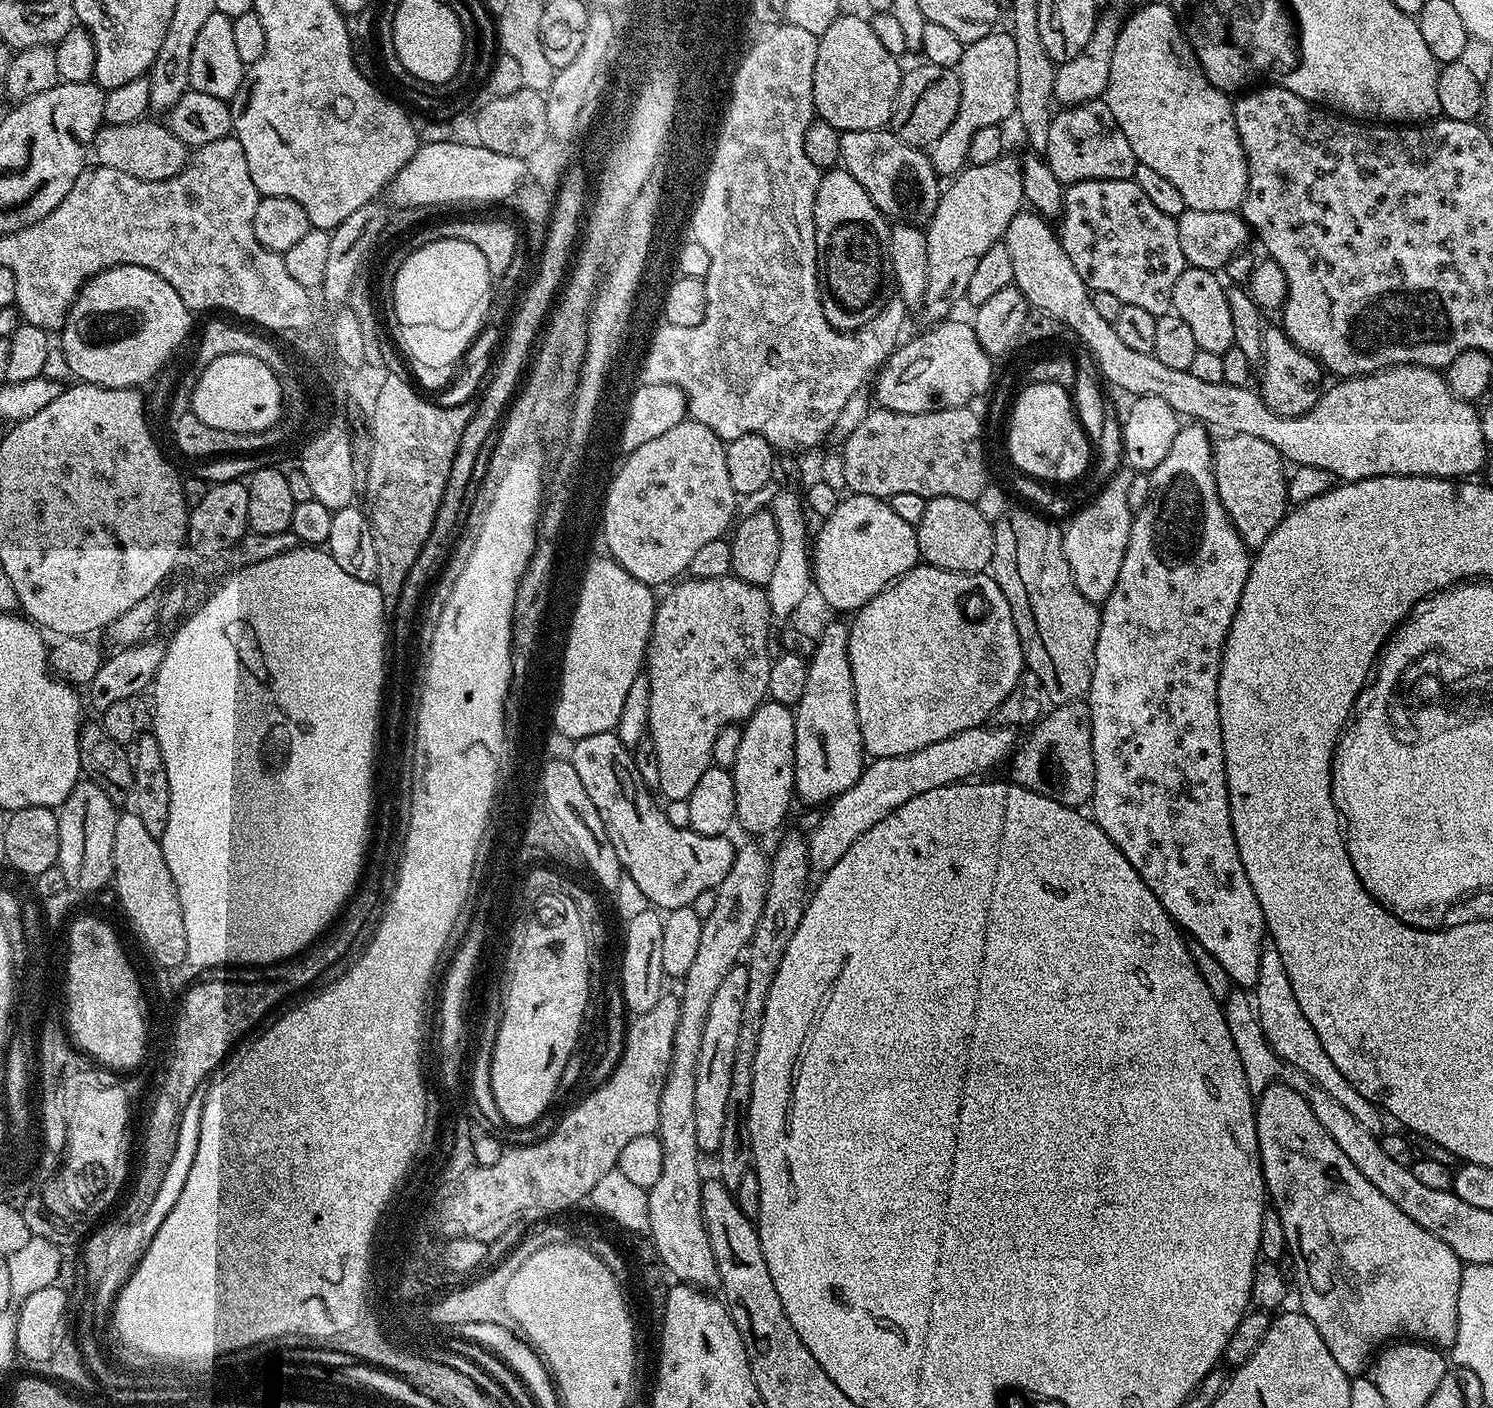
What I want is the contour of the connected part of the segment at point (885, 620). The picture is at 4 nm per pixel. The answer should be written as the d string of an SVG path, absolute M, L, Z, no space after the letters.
M925 563L910 569L899 580L889 584L884 591L879 592L873 600L856 609L851 617L848 630L848 661L854 682L860 737L864 743L865 753L872 758L910 754L914 750L922 750L922 746L942 742L942 738L950 738L962 730L981 727L993 715L1007 695L1014 690L1015 684L1026 668L1024 651L1020 645L1018 630L1014 626L1010 602L1006 602L1006 594L1002 594L998 582L988 574L947 572L941 568L936 568L933 564Z

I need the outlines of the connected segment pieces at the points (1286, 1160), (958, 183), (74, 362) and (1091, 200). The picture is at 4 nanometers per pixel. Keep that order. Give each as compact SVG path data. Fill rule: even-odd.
M1272 1083L1258 1096L1254 1107L1266 1196L1281 1218L1282 1230L1286 1230L1288 1252L1296 1259L1299 1307L1322 1334L1334 1362L1348 1377L1356 1378L1373 1363L1381 1346L1397 1338L1451 1349L1458 1334L1458 1290L1464 1273L1454 1250L1430 1230L1422 1230L1414 1218L1402 1214L1378 1186L1366 1182L1358 1166L1342 1154L1338 1142L1314 1118L1314 1110L1310 1110L1299 1087Z
M1011 154L999 156L986 166L974 164L965 167L949 184L952 185L949 188L947 185L941 191L938 206L928 219L924 232L926 238L926 294L922 301L922 309L924 308L924 316L928 322L939 322L953 315L952 307L968 295L970 277L978 267L978 258L982 258L982 254L986 254L990 246L1003 241L1005 230L1010 226L1013 218L1022 211L1022 205L1025 203L1020 160L1012 157Z
M118 266L107 268L93 276L83 288L68 312L64 327L59 329L58 347L66 354L66 363L70 365L73 377L77 381L102 386L103 388L135 388L152 380L160 372L160 367L179 350L192 328L194 313L182 302L178 290L146 270L146 266Z
M1083 180L1070 184L1064 190L1064 206L1058 217L1058 235L1062 250L1070 258L1078 278L1092 292L1115 294L1121 304L1150 310L1156 317L1172 311L1174 282L1184 272L1186 261L1178 243L1178 226L1175 219L1156 209L1150 198L1142 194L1142 186L1131 180Z

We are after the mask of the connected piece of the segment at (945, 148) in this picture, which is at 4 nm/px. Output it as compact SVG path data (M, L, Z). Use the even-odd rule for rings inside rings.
M993 30L989 36L978 38L972 44L967 45L958 65L960 73L960 105L956 116L950 122L950 126L943 132L936 143L931 145L930 157L934 170L941 177L952 178L957 175L968 164L968 150L970 138L986 126L1003 125L1003 120L1013 119L1016 111L1016 99L1018 98L1018 77L1017 77L1017 47L1011 31Z

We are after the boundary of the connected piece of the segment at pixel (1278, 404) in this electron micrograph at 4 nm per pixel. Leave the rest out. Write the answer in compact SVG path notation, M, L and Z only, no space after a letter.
M1280 326L1265 327L1262 338L1262 354L1264 359L1259 365L1261 368L1258 391L1260 397L1266 402L1266 406L1270 410L1274 410L1276 416L1305 416L1320 400L1322 391L1320 361L1309 352L1298 348Z

